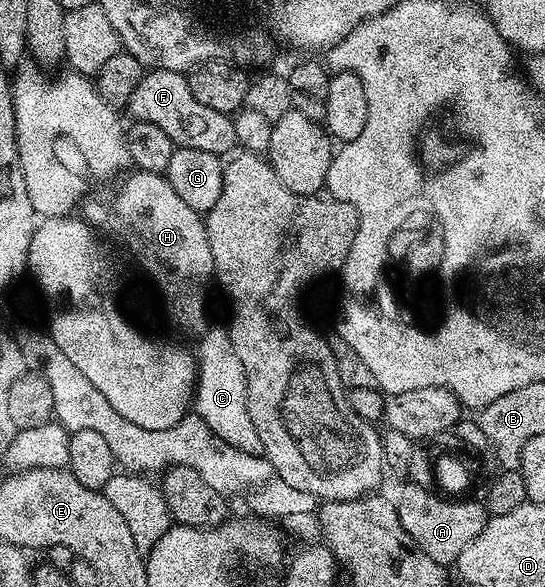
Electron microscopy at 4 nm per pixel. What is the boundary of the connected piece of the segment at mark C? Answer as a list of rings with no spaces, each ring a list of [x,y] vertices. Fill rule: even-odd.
[[[227,326],[211,327],[199,336],[198,382],[194,387],[195,414],[200,415],[210,430],[226,441],[226,445],[234,445],[234,449],[247,455],[263,456],[262,437],[258,437],[258,429],[254,429],[254,421],[250,421],[246,369],[242,369],[242,357],[238,357],[234,351],[234,341],[230,341]]]

